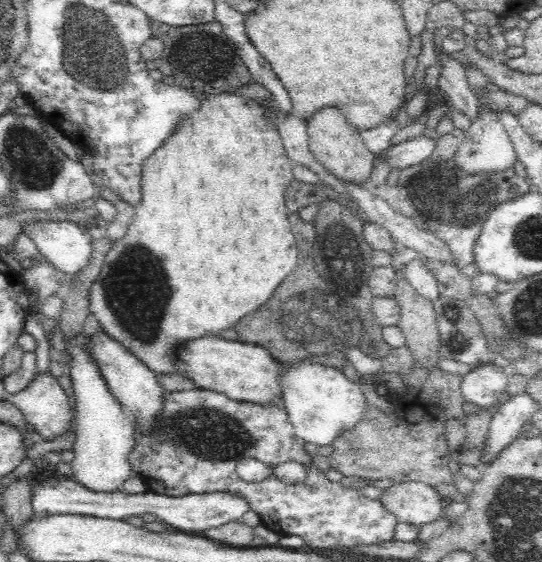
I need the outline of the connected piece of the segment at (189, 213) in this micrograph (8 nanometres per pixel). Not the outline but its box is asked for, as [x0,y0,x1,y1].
[88,91,299,375]

